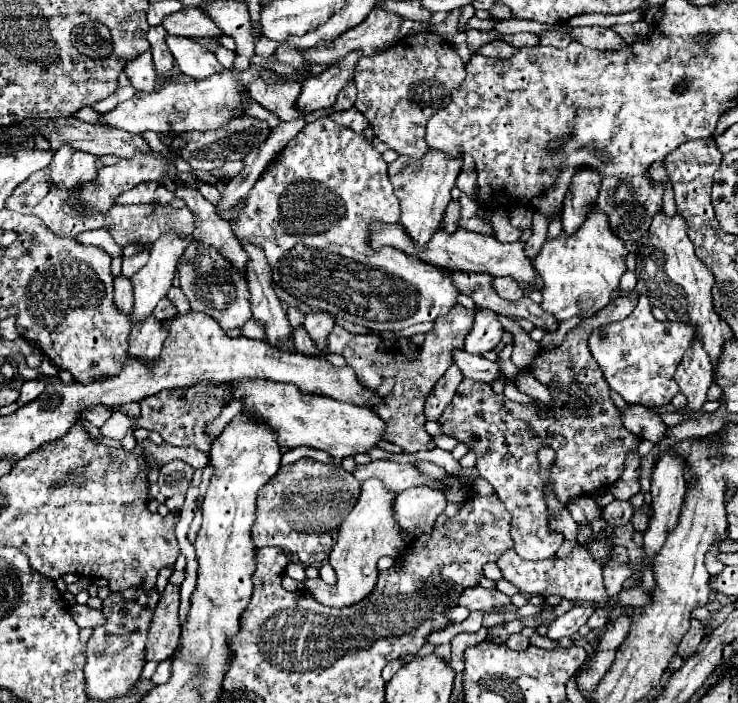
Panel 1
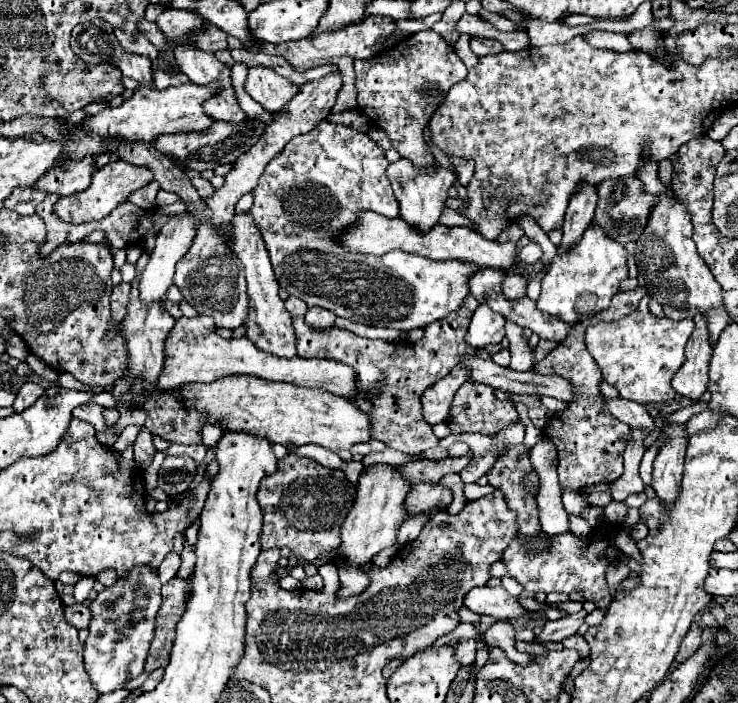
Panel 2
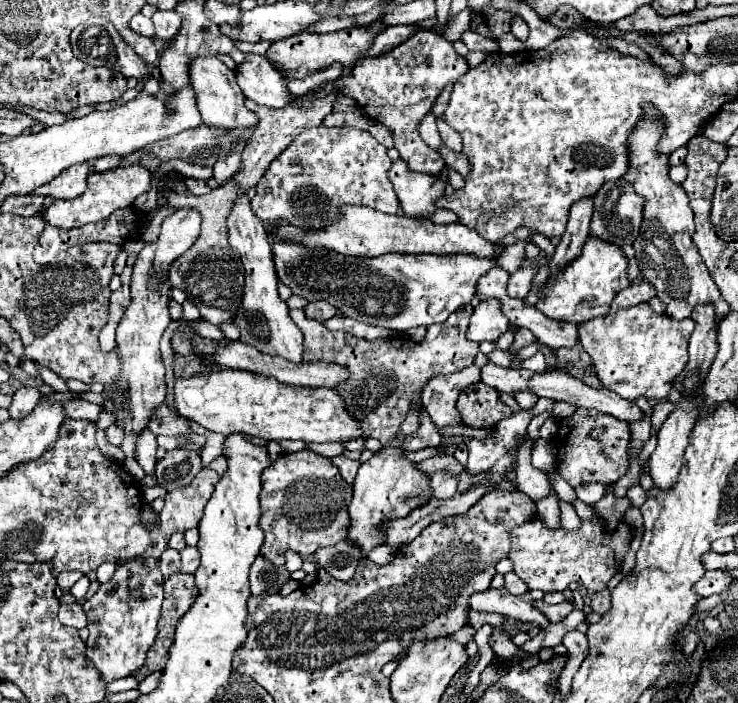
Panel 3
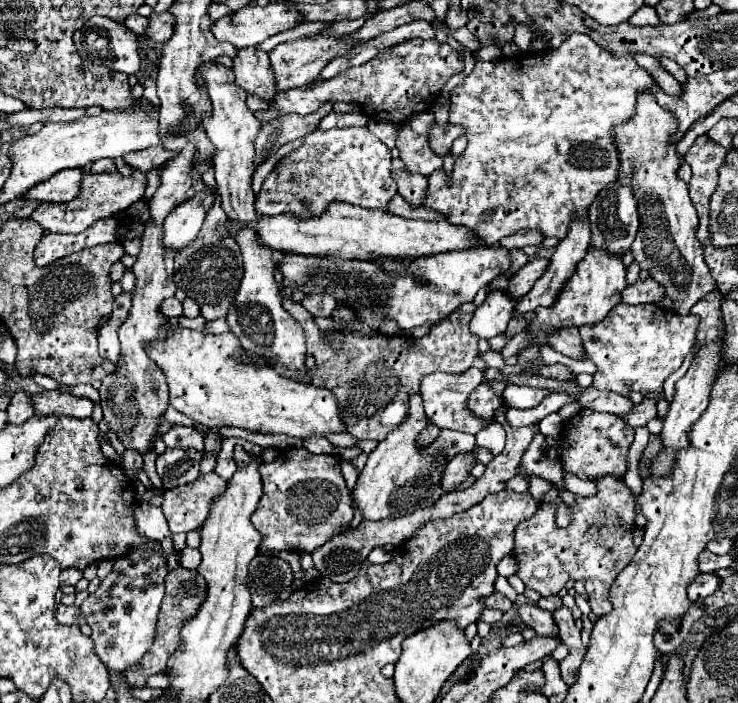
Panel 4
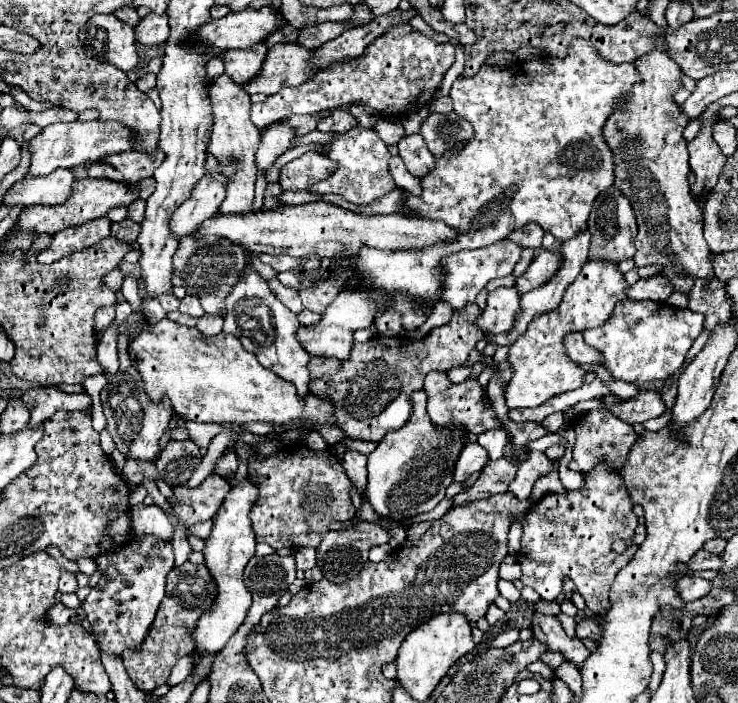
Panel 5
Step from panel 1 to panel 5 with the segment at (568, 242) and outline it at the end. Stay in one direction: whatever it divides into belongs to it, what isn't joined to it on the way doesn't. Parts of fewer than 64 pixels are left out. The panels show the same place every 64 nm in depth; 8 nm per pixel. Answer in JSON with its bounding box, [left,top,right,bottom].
[506,260,626,408]

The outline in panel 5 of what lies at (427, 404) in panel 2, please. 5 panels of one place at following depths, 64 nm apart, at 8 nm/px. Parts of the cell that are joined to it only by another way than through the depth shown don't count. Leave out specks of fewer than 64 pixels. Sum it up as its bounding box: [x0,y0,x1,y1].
[424,372,504,434]

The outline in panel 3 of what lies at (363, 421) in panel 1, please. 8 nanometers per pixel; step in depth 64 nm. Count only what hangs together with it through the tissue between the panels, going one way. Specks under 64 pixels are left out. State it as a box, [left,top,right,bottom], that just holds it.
[174,368,364,444]

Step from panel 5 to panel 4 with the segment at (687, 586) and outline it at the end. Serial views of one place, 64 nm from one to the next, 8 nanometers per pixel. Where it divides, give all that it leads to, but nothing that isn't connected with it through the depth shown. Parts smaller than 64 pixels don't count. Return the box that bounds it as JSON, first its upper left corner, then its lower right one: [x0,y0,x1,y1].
[688,574,722,600]

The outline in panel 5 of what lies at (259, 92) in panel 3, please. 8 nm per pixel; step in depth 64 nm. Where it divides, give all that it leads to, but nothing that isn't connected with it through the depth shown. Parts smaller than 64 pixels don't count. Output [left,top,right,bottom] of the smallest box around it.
[220,44,266,86]

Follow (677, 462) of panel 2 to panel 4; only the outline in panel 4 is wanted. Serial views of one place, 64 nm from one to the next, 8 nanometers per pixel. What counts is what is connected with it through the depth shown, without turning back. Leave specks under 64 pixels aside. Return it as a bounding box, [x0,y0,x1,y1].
[650,346,722,478]

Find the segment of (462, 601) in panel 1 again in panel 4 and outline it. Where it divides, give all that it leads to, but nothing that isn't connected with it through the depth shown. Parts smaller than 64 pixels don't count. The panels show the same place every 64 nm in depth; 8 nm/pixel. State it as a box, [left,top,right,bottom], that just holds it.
[482,592,558,636]

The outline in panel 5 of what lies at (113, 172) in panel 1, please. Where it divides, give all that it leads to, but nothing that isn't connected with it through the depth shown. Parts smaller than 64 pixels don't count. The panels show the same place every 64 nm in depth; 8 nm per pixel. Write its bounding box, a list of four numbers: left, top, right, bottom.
[8,178,138,250]

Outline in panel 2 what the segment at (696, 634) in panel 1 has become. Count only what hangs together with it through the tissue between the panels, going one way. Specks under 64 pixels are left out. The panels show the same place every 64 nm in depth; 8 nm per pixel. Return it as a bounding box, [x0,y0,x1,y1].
[676,624,702,662]

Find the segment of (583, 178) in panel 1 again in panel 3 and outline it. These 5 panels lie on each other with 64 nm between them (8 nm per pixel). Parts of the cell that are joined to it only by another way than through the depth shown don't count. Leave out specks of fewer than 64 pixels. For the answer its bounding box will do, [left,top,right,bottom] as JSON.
[550,198,594,274]

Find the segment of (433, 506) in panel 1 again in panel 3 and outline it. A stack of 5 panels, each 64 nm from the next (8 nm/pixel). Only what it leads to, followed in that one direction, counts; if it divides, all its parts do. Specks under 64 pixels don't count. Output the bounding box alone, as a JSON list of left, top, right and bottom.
[428,472,456,500]

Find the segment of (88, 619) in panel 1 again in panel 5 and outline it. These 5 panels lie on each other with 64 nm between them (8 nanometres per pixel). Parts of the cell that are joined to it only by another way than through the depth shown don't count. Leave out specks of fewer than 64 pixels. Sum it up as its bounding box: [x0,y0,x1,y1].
[50,602,78,624]

